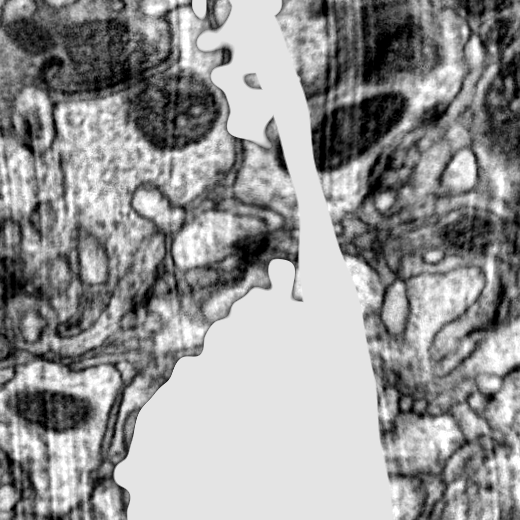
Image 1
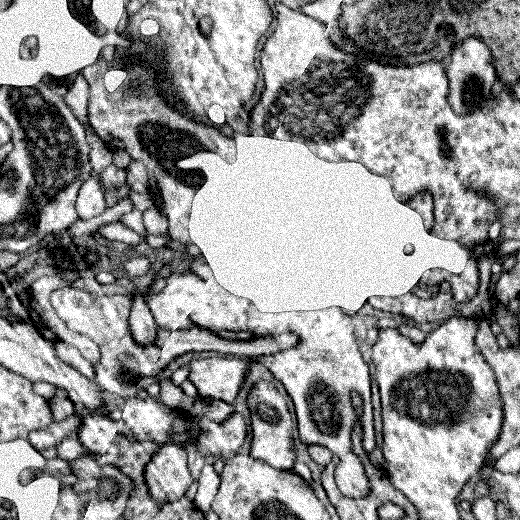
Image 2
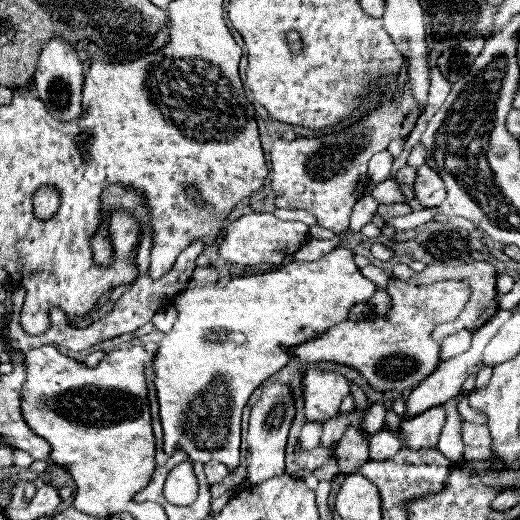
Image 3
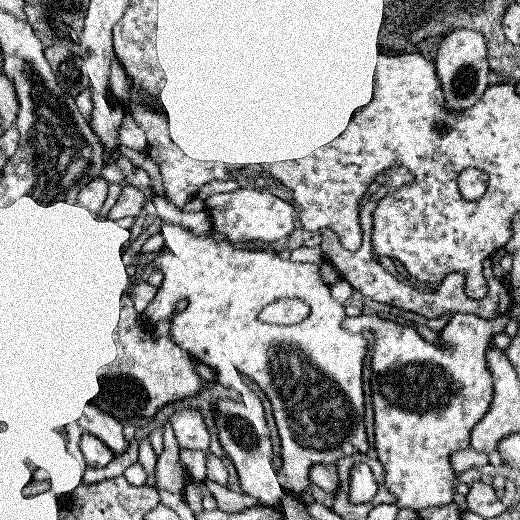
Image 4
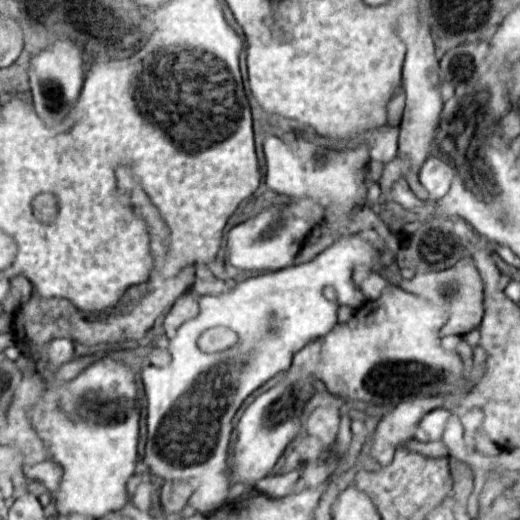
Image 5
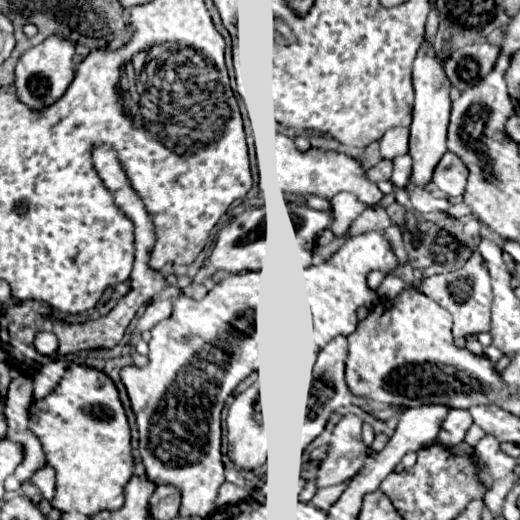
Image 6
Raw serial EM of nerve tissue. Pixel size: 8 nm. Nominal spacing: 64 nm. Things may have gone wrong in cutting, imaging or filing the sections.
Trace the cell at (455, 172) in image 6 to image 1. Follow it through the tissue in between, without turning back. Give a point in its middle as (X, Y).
(460, 176)

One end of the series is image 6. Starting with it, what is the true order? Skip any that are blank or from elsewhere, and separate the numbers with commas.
6, 5, 4, 3, 2, 1

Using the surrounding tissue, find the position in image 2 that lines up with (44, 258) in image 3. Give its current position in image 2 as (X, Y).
(470, 237)

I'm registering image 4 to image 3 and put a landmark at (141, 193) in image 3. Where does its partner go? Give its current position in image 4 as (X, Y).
(384, 182)

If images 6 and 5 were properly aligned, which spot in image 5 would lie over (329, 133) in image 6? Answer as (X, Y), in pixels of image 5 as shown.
(316, 133)

